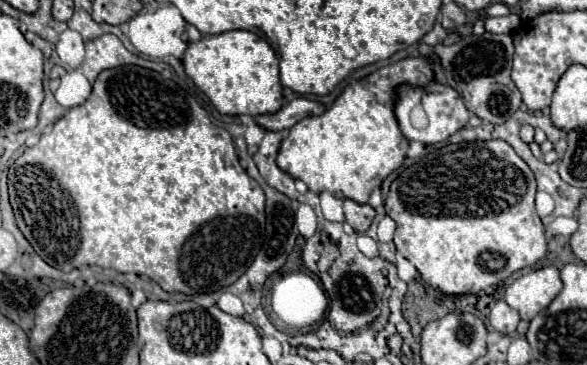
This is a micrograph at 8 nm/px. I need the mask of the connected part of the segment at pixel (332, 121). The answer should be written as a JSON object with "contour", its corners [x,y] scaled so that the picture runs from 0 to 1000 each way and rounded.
{"contour":[[[683,162],[680,173],[649,184],[629,211],[593,233],[581,266],[543,321],[520,321],[492,370],[479,386],[472,419],[472,452],[489,479],[513,490],[533,529],[578,529],[581,545],[601,545],[622,556],[635,518],[652,490],[683,458],[697,386],[683,370],[676,326],[670,315],[673,238],[700,222],[707,238],[721,238],[738,216],[734,178],[717,162]]]}

